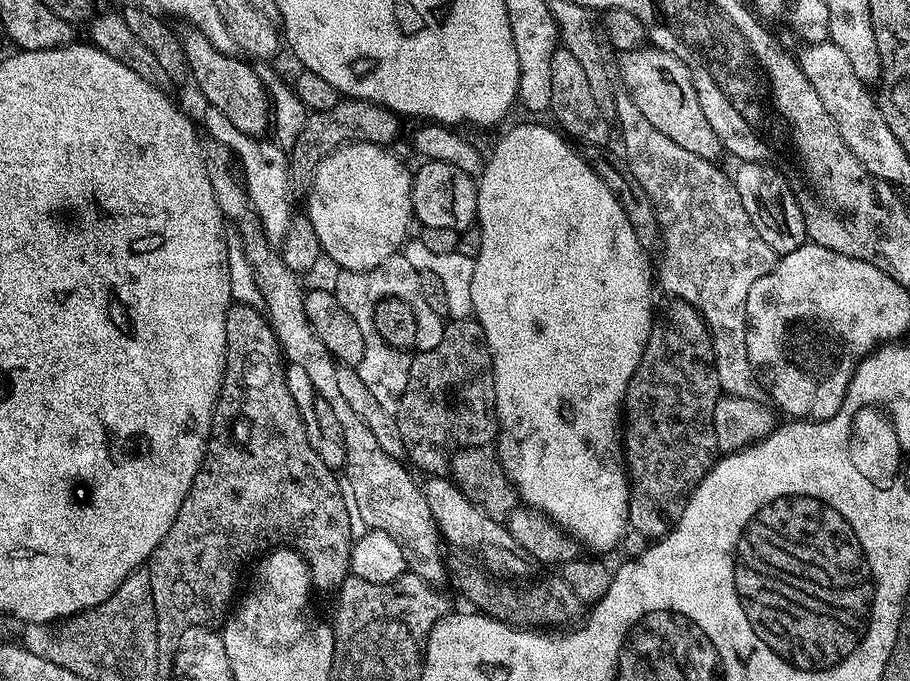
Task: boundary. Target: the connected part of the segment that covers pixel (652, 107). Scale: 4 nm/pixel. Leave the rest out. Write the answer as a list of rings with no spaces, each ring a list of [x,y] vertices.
[[[641,46],[619,53],[620,76],[618,72],[618,80],[619,83],[620,80],[624,83],[621,84],[623,91],[627,92],[628,97],[634,102],[634,106],[638,106],[638,110],[642,110],[642,114],[646,114],[650,126],[654,126],[654,130],[662,130],[662,134],[666,134],[666,138],[670,138],[670,142],[678,142],[678,146],[682,146],[682,150],[690,150],[690,154],[698,154],[713,162],[719,161],[722,145],[718,134],[714,134],[714,126],[710,126],[710,122],[706,122],[706,114],[702,114],[702,102],[698,102],[692,72],[680,61],[679,56],[672,56],[663,47],[648,47]]]

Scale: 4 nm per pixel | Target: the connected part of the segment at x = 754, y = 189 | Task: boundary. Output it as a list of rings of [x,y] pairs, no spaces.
[[[744,162],[736,176],[734,172],[734,188],[736,184],[735,199],[743,215],[756,223],[762,238],[776,253],[783,254],[801,248],[808,240],[808,231],[796,195],[792,193],[792,185],[787,175],[779,170],[781,171],[779,167],[768,162]]]

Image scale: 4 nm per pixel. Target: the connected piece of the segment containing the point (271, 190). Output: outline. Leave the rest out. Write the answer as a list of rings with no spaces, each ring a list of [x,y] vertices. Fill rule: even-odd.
[[[209,106],[204,110],[204,124],[212,135],[209,137],[217,143],[227,145],[238,161],[252,208],[260,219],[268,239],[273,242],[283,241],[288,222],[294,215],[294,209],[292,209],[294,185],[292,177],[288,175],[289,153],[278,147],[271,139],[247,136],[238,130],[222,111]]]

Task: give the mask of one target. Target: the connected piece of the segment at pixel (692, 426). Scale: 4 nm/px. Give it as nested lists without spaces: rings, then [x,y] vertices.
[[[672,298],[664,309],[655,313],[652,329],[640,364],[628,383],[622,409],[622,447],[630,487],[628,522],[630,528],[655,542],[668,535],[682,518],[692,492],[718,459],[714,438],[714,406],[721,391],[712,349],[712,334],[699,310],[685,300]]]

